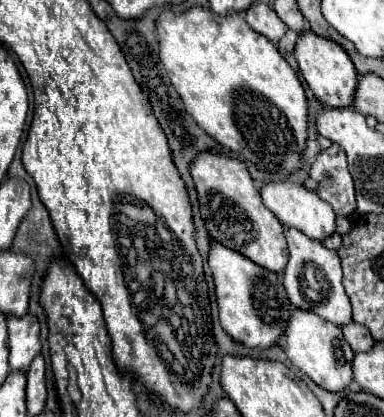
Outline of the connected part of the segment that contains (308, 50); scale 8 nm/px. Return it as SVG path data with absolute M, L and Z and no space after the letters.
M305 31L299 35L297 47L295 47L295 59L299 63L301 75L305 77L307 85L325 107L333 107L333 109L353 107L355 89L357 89L357 73L349 55L343 51L343 47L339 47L331 39Z

